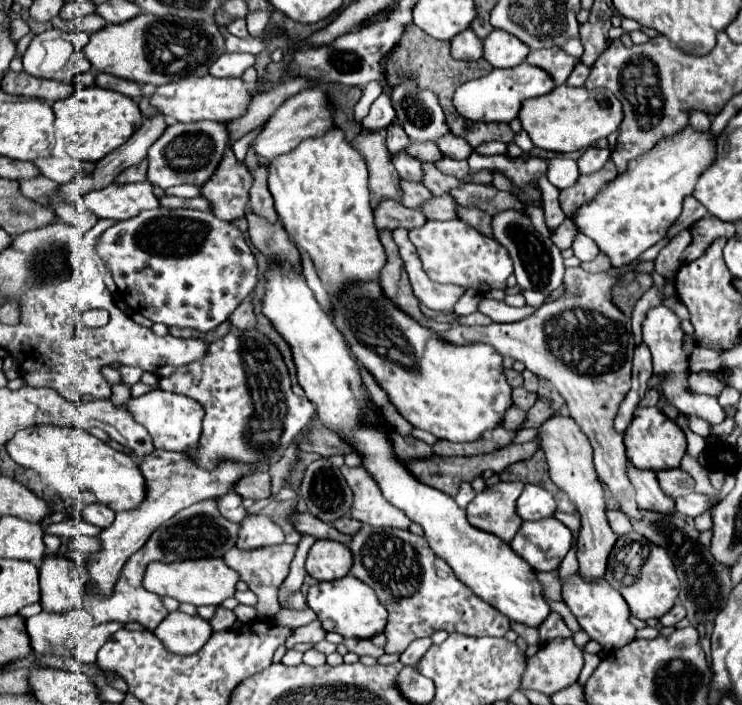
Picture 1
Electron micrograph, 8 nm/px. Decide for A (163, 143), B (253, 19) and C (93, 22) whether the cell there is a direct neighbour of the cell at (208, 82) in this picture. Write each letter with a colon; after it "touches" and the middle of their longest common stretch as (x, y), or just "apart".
A: touches (199, 121)
B: apart
C: apart

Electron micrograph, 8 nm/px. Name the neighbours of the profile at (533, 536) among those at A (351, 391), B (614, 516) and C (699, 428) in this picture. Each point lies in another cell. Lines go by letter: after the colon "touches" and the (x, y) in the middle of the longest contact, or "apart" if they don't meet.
A: touches (522, 557)
B: apart
C: apart

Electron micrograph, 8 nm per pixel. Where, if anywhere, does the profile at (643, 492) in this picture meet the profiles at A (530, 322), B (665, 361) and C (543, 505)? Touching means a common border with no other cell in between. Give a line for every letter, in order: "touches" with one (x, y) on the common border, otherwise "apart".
A: touches (632, 485)
B: apart
C: apart

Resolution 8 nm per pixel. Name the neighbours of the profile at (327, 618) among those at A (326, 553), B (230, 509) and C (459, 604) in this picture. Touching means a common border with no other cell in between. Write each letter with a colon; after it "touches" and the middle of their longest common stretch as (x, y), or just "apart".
A: touches (333, 579)
B: apart
C: touches (376, 597)

